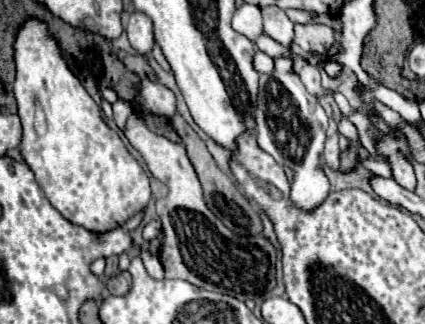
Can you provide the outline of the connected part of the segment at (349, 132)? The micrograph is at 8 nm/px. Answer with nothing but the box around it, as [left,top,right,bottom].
[338,118,358,142]

